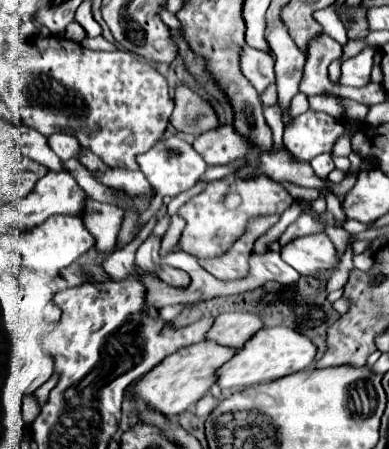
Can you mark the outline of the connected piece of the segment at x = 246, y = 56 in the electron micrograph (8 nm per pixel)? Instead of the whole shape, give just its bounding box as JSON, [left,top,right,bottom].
[240,45,274,93]

